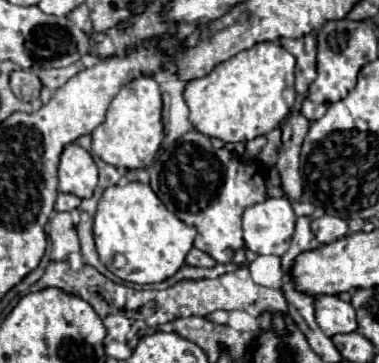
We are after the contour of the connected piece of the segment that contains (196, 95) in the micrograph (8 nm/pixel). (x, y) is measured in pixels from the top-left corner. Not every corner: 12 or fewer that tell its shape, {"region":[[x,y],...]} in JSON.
{"region":[[260,42],[190,80],[194,128],[248,142],[296,98],[296,58]]}

